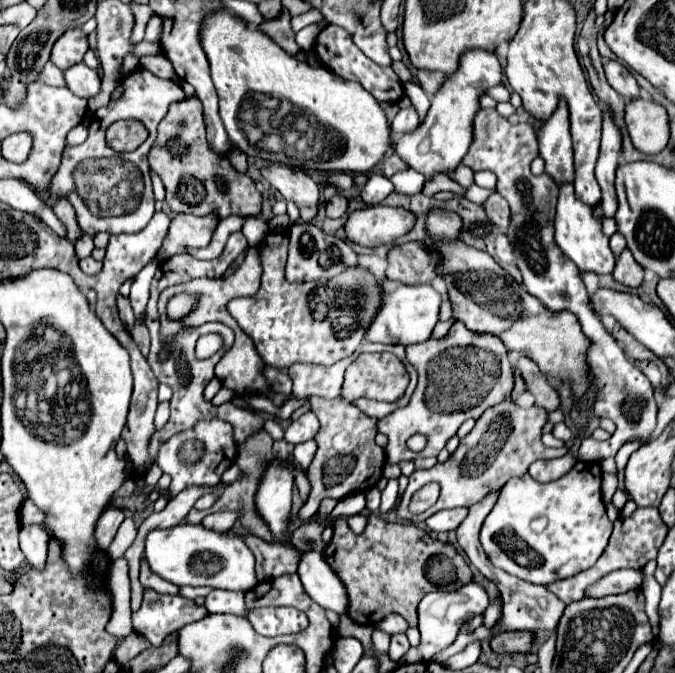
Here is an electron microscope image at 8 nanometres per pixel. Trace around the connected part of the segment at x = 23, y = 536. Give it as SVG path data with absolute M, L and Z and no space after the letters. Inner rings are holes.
M21 526L19 544L21 544L21 550L27 558L27 564L31 564L35 568L45 566L47 542L49 542L49 536L43 530L43 526Z

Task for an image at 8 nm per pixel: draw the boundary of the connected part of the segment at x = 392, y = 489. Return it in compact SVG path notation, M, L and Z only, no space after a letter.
M389 480L389 482L387 482L387 486L385 486L385 488L383 488L383 492L381 492L381 506L379 506L379 510L381 510L381 512L389 512L389 510L393 508L393 504L395 504L397 496L399 496L397 480Z

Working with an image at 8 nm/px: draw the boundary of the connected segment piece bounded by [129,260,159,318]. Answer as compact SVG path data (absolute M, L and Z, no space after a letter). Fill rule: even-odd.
M151 260L149 266L145 266L133 280L131 284L131 306L133 306L133 312L135 312L135 318L143 318L145 314L145 306L147 306L147 300L149 300L149 284L151 284L151 278L155 274L159 266L159 260Z

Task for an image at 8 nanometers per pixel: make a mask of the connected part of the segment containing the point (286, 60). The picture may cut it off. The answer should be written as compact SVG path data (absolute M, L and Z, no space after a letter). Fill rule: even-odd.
M217 10L217 12L211 12L207 14L203 20L201 20L201 32L199 32L199 40L201 44L205 46L205 56L209 60L209 66L211 66L211 78L213 78L213 84L217 88L217 94L219 94L219 114L221 114L221 120L225 124L225 130L227 130L227 136L233 144L237 144L247 156L259 156L259 158L265 158L265 160L271 160L271 162L281 162L281 164L289 164L291 168L299 168L299 170L323 170L323 172L369 172L381 158L387 150L391 150L391 142L389 142L389 122L379 106L379 102L367 92L363 90L361 84L357 82L349 82L349 80L343 80L339 78L337 74L329 72L327 68L323 66L317 66L317 68L311 68L307 62L303 60L297 60L295 56L289 56L279 44L275 44L267 34L263 34L261 30L257 28L249 28L245 20L233 16L229 10ZM287 130L289 134L295 134L293 130L297 130L297 138L301 138L301 150L297 148L295 150L295 142L293 142L293 148L283 148L283 138L277 138L279 132Z

